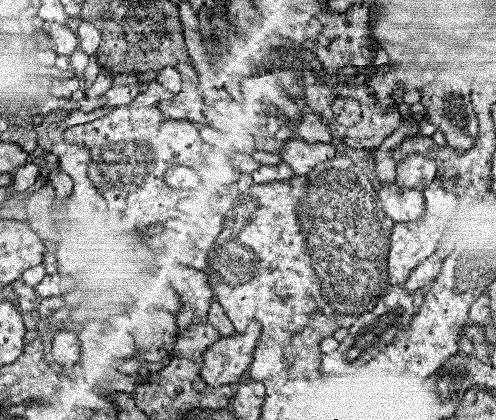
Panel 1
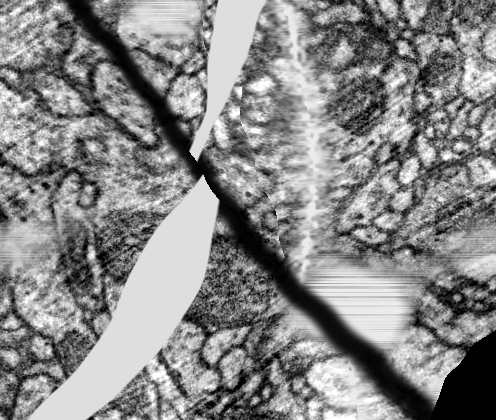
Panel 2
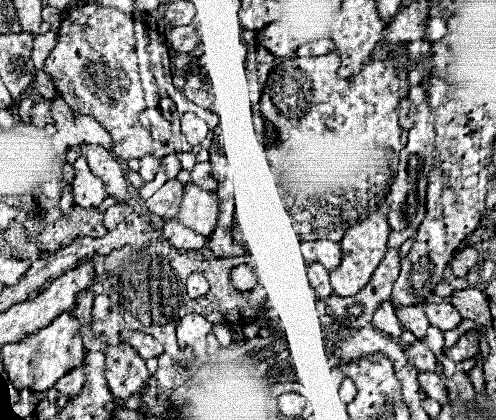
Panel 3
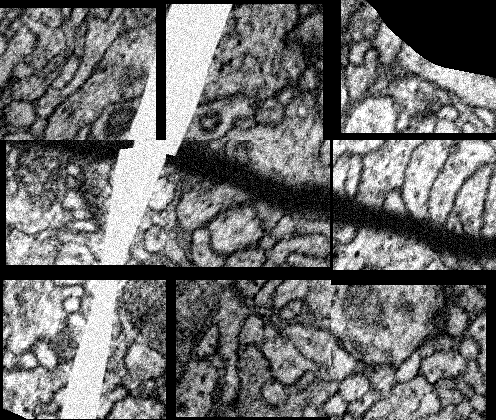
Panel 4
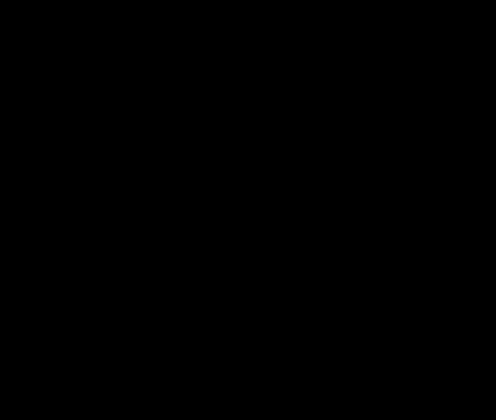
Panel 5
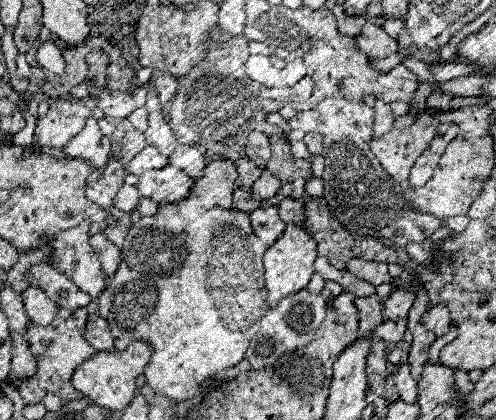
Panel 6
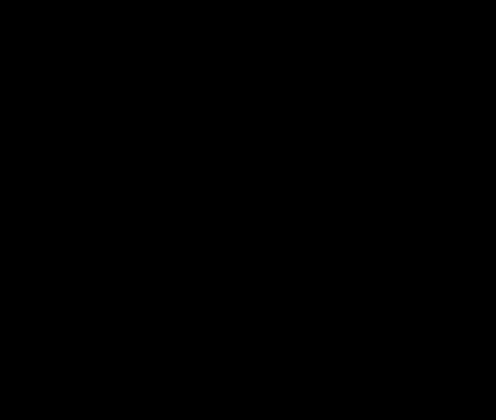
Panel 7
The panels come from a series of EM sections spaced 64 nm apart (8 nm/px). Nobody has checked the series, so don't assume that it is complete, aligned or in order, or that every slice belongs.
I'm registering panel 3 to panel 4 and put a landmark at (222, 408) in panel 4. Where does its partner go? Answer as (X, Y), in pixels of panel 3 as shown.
(59, 258)

